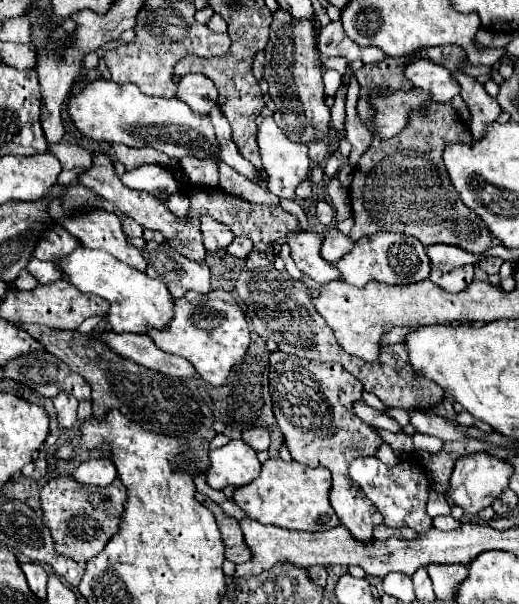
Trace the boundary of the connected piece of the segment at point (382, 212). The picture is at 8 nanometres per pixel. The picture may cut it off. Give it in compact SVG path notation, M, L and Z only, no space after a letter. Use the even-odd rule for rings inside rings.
M431 103L427 115L415 115L411 123L393 139L375 139L355 165L349 187L355 219L351 239L357 241L377 231L399 231L419 239L421 243L447 243L471 253L481 253L491 247L491 233L485 229L483 221L461 203L451 187L441 159L445 145L455 141L469 143L471 133L451 103Z

